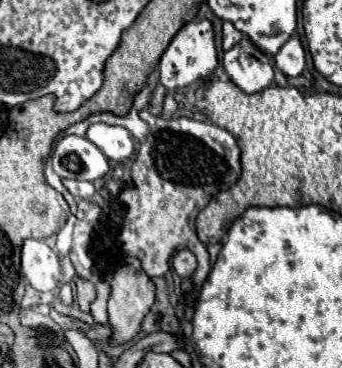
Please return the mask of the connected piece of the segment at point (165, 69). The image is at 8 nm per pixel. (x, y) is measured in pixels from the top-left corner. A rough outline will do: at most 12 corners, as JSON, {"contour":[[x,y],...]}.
{"contour":[[209,19],[185,23],[159,59],[165,89],[217,67]]}

